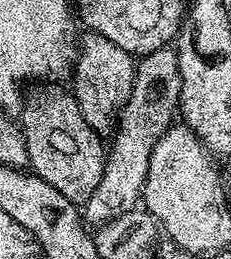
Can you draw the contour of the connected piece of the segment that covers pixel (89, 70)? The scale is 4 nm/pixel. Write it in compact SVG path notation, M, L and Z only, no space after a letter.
M86 32L80 38L75 62L73 65L72 95L78 103L81 113L88 117L95 115L114 116L117 111L115 99L126 101L132 93L133 81L135 80L135 59L127 51L121 49L113 41L108 41L95 32Z

